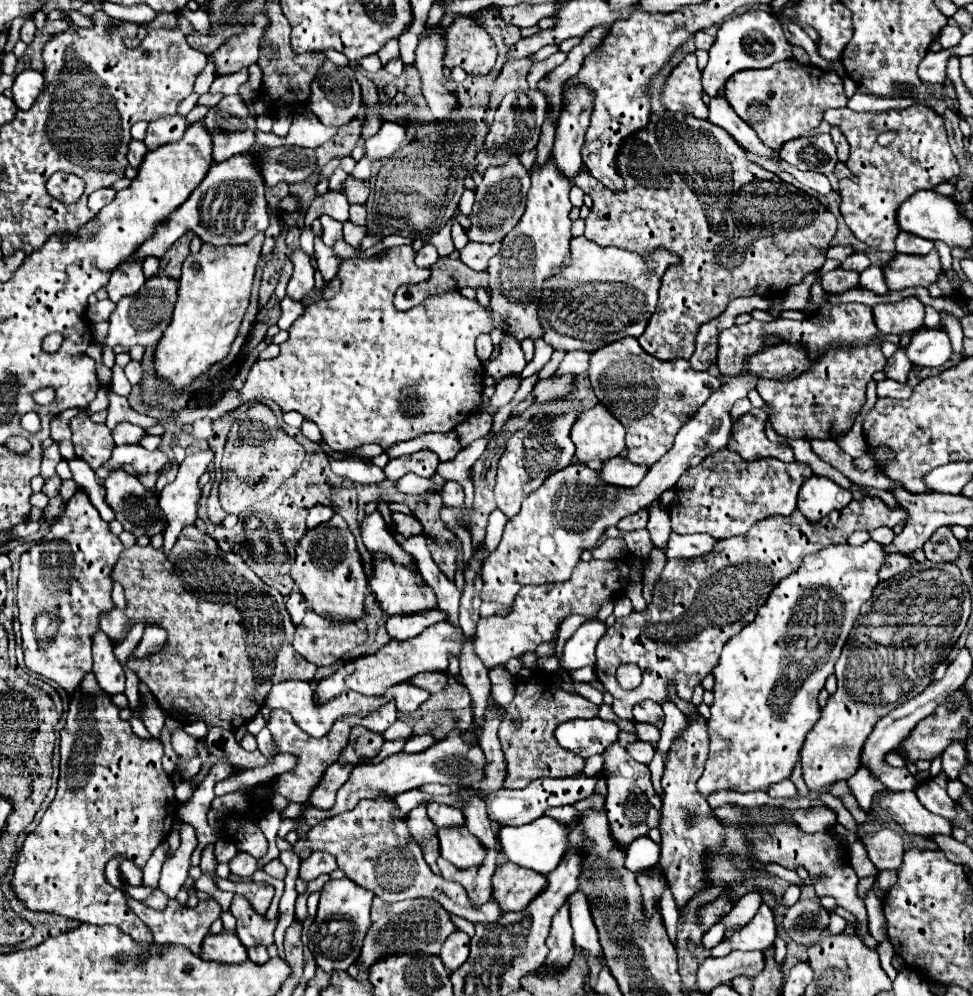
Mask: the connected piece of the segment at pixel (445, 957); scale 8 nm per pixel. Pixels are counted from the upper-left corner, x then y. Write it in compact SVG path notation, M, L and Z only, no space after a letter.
M456 930L444 942L440 958L442 958L444 966L450 972L454 972L458 966L462 966L466 962L468 954L470 954L470 936L466 932L462 932L462 930Z

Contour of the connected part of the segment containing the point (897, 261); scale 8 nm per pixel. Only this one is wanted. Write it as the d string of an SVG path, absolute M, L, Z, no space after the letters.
M936 250L926 256L908 256L896 252L890 262L882 266L882 272L888 290L904 290L908 286L928 288L928 284L936 282L942 266Z

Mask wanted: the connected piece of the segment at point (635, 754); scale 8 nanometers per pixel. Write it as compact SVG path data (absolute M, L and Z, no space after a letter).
M640 740L630 742L626 746L626 750L638 762L644 762L644 764L650 764L652 762L652 744L648 744L648 742L640 742Z

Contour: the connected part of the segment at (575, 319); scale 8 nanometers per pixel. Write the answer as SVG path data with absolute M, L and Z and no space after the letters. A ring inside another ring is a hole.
M584 236L570 240L570 252L572 262L558 274L546 278L542 286L536 314L544 332L544 342L554 350L594 352L624 336L638 338L656 308L660 278L664 268L674 262L672 256L664 250L656 250L652 256L642 258L614 246L598 246ZM590 282L610 282L612 286L596 286Z

